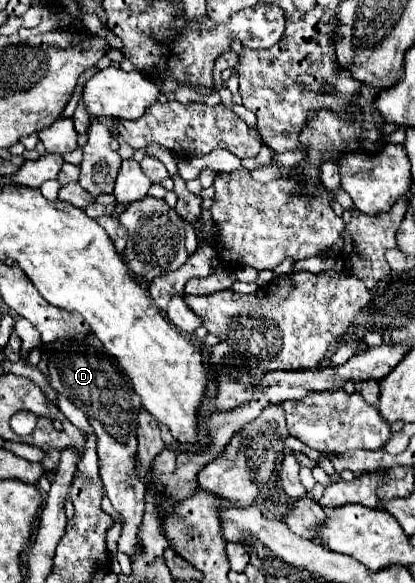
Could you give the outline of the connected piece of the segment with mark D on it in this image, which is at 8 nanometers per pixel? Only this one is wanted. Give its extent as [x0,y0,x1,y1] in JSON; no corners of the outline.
[46,336,146,558]

